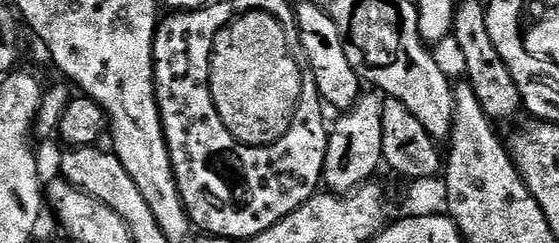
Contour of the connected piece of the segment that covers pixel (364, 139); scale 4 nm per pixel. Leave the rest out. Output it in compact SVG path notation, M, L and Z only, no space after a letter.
M366 91L355 102L348 112L338 115L337 121L332 121L327 142L327 158L325 159L325 174L323 184L330 193L348 194L360 188L362 184L372 181L377 167L382 167L383 161L383 106L385 100L376 91Z

